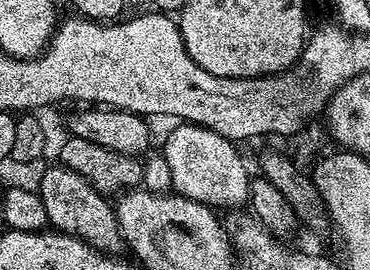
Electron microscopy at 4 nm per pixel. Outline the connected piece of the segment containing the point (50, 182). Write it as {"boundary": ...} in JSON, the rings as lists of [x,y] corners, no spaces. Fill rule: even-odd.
{"boundary":[[[55,163],[52,169],[44,171],[43,178],[40,179],[39,185],[37,184],[37,192],[41,203],[45,203],[48,222],[58,232],[78,237],[96,251],[113,251],[109,249],[120,248],[119,224],[112,202],[107,202],[110,200],[97,192],[85,179],[81,179],[81,175]]]}

